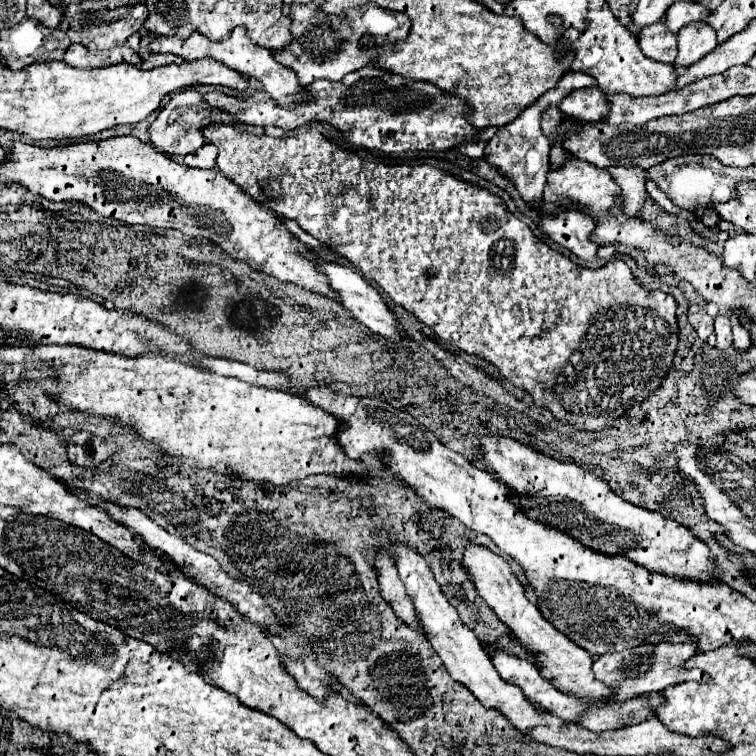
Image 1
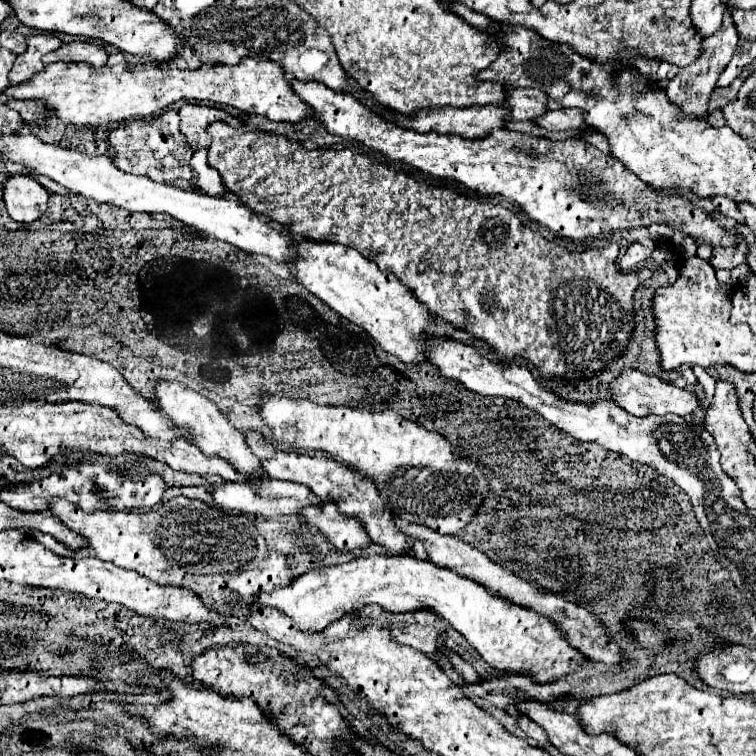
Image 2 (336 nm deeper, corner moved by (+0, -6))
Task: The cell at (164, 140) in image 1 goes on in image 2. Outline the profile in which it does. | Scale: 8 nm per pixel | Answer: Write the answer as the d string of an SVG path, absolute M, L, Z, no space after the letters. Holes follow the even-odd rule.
M169 110L161 118L151 122L145 120L129 120L109 132L107 138L109 146L115 150L115 166L129 174L143 174L155 182L177 186L181 180L191 180L191 166L189 160L193 150L185 142L185 136L179 130L179 116L177 112Z

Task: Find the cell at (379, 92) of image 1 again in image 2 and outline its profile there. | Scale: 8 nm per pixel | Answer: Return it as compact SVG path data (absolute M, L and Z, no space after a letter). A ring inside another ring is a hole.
M185 104L179 110L181 116L181 132L187 138L187 144L193 150L199 150L201 146L207 148L207 126L213 122L227 122L229 126L237 128L241 122L233 118L229 112L209 106L197 106L197 104Z

